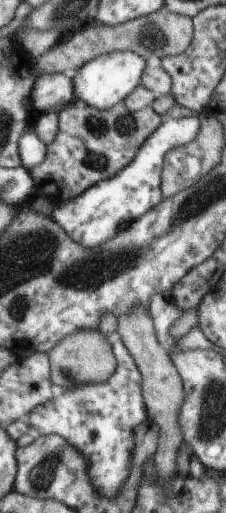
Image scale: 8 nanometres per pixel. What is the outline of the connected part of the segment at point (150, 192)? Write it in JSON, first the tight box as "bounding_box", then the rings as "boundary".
{"bounding_box":[52,116,200,247],"boundary":[[[198,116],[179,117],[178,119],[166,118],[161,122],[161,129],[145,141],[145,149],[137,153],[137,161],[117,175],[93,184],[91,188],[75,196],[73,199],[57,202],[52,209],[53,218],[65,230],[74,242],[85,247],[95,247],[98,243],[107,241],[118,230],[121,224],[132,222],[143,216],[160,203],[160,170],[163,156],[171,148],[189,143],[199,131],[200,121]]]}

